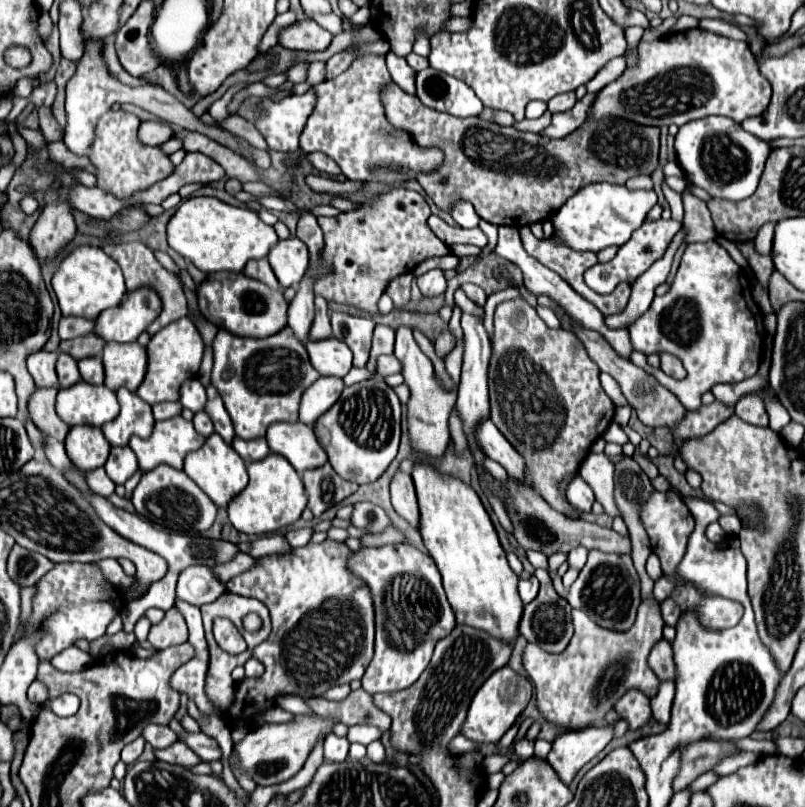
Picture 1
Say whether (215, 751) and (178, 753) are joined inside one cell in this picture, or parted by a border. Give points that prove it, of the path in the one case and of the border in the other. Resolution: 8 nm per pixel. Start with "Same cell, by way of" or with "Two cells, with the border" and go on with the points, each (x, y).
Two cells, with the border (182, 739), (184, 743), (187, 746), (189, 746), (189, 748), (193, 750), (195, 754), (197, 754), (198, 757), (201, 757), (202, 761)

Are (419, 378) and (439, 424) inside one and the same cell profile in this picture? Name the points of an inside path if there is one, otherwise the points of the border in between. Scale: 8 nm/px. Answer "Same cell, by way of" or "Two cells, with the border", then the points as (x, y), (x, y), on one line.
Same cell, by way of (430, 400)

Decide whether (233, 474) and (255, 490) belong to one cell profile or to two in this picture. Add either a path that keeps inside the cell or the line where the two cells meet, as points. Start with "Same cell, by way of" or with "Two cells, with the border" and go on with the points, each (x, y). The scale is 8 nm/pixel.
Two cells, with the border (226, 508), (232, 502), (232, 499), (234, 497), (237, 497), (248, 484), (248, 472), (246, 469), (246, 465)

